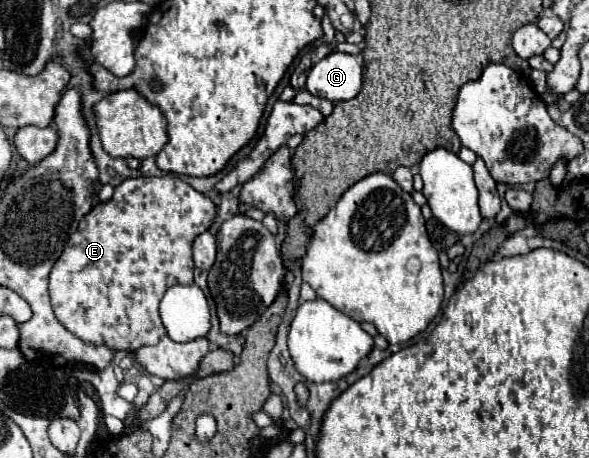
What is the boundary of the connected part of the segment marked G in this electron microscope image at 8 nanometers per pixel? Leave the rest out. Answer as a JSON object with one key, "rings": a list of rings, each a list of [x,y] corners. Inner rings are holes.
{"rings":[[[334,51],[310,69],[306,79],[306,91],[332,103],[348,101],[356,97],[362,89],[360,69],[362,65],[354,55]]]}

